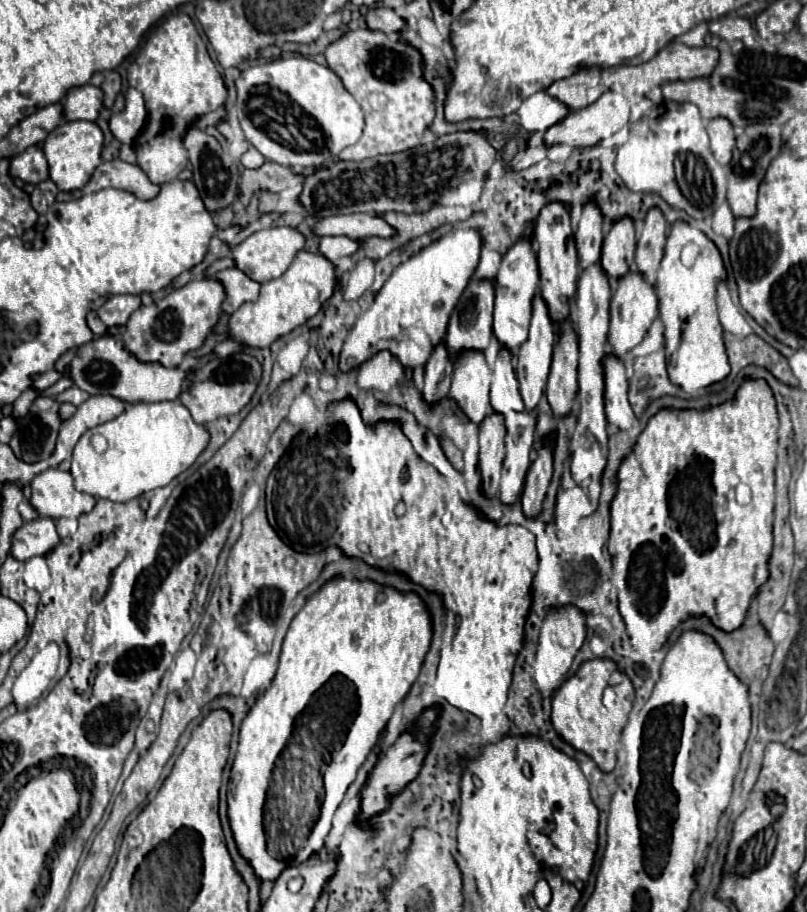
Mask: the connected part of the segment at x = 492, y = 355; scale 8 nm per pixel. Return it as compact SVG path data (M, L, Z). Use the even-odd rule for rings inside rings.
M491 337L491 341L489 341L487 349L485 349L485 351L481 351L481 353L483 353L483 357L485 357L485 363L487 363L487 367L491 369L491 387L493 387L493 379L495 379L495 377L493 377L493 369L497 367L495 363L497 363L497 357L501 349L505 349L505 347L501 347L495 337Z

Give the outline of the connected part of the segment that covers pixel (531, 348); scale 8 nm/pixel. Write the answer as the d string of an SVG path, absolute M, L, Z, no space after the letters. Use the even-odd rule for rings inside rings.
M541 295L533 301L533 317L527 341L517 349L517 377L523 389L541 395L551 367L555 347L555 325Z

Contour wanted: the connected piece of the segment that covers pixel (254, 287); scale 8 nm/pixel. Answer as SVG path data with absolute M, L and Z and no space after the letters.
M241 269L219 271L215 275L215 279L219 279L223 283L225 293L227 293L225 303L223 303L225 313L235 313L243 303L255 301L259 297L261 285L257 281L253 281L251 277L247 277Z

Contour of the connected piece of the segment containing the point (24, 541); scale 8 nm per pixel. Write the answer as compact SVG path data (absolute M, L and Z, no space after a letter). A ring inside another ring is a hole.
M37 517L31 523L25 523L13 535L11 555L19 561L27 561L35 555L45 555L61 541L55 521L49 517Z

